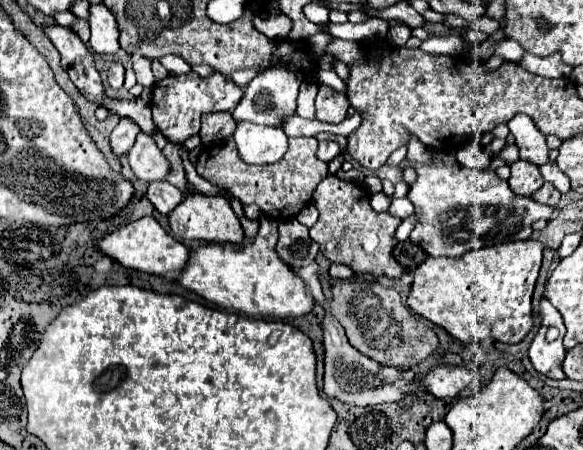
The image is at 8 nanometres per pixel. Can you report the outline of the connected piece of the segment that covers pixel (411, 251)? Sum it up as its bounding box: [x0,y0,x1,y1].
[394,241,426,271]

